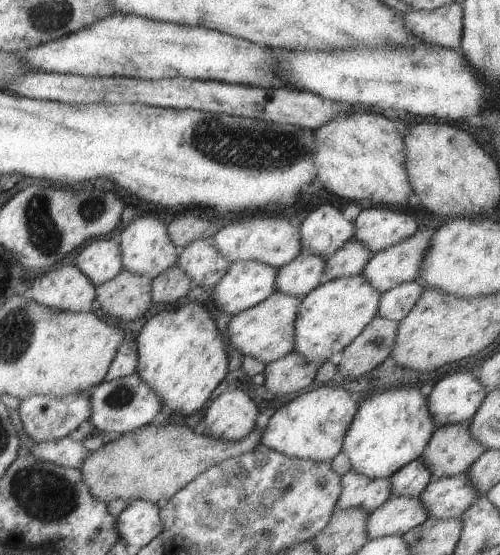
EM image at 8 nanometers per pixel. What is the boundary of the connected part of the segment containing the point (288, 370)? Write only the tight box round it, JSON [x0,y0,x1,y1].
[263,351,323,394]

